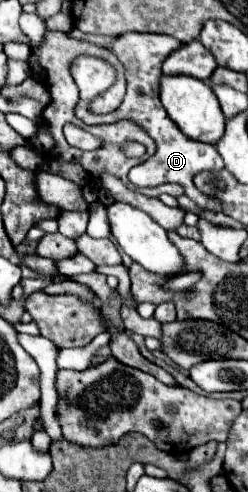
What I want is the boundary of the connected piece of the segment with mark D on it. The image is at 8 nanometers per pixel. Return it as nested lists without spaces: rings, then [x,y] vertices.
[[[126,32],[120,34],[116,40],[112,40],[110,44],[106,44],[104,48],[114,52],[116,58],[122,62],[124,66],[124,74],[126,74],[126,96],[124,102],[118,110],[114,110],[112,114],[106,116],[98,116],[92,114],[90,110],[84,108],[74,108],[76,118],[80,118],[84,124],[88,126],[98,126],[98,124],[112,124],[118,120],[130,120],[134,124],[138,124],[146,134],[150,134],[154,138],[154,142],[158,144],[158,150],[146,162],[134,166],[128,178],[134,186],[158,186],[164,183],[180,184],[186,192],[186,196],[190,200],[194,200],[198,206],[208,206],[214,212],[220,212],[220,202],[200,194],[194,188],[194,174],[200,170],[220,170],[224,168],[222,158],[218,154],[218,150],[214,148],[214,144],[206,144],[206,142],[198,142],[188,138],[186,134],[180,132],[180,128],[170,120],[170,116],[166,114],[162,102],[158,100],[158,76],[160,74],[160,66],[164,62],[164,58],[178,50],[182,46],[182,42],[178,42],[172,36],[164,36],[164,34],[140,34],[140,32]]]

